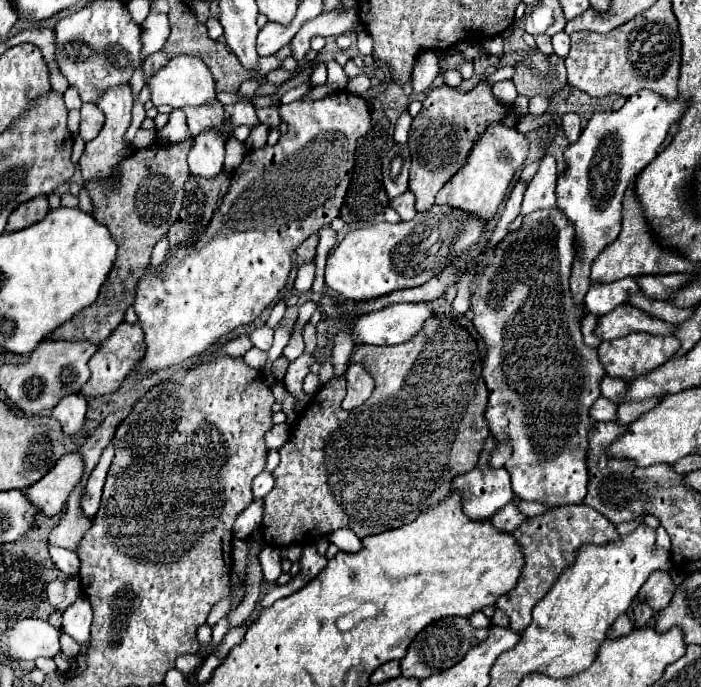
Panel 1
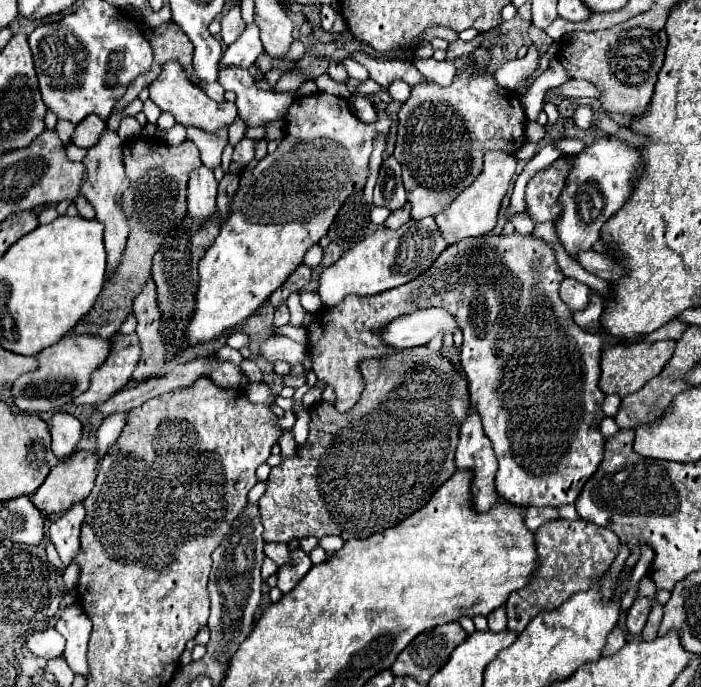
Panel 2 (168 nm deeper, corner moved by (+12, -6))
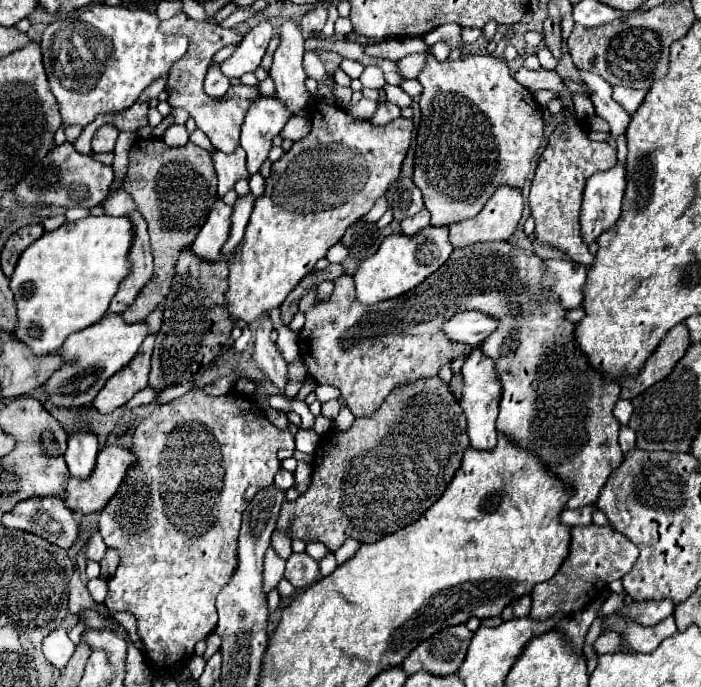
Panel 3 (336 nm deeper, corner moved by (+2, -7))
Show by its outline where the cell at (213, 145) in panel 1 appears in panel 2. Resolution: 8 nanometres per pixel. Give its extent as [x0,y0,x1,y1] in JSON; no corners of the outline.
[188,166,218,220]

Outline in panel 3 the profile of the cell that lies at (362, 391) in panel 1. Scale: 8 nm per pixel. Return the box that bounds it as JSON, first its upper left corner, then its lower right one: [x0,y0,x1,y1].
[298,241,624,509]

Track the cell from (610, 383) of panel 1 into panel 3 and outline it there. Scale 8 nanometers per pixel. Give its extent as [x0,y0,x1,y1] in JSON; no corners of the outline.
[614,399,632,425]

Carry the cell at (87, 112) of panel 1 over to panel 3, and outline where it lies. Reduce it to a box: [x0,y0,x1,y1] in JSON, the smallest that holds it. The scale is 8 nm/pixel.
[92,125,120,153]

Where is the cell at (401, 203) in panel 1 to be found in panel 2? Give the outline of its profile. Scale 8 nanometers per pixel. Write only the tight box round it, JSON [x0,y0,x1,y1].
[386,204,410,228]

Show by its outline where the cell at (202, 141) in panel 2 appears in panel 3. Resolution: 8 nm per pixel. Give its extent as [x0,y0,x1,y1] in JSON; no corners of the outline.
[212,147,250,197]

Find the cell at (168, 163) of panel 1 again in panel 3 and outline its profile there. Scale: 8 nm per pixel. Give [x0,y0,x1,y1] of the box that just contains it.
[122,139,218,323]

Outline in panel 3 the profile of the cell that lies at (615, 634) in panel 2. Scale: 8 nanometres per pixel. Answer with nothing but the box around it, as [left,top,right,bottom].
[594,633,622,655]

